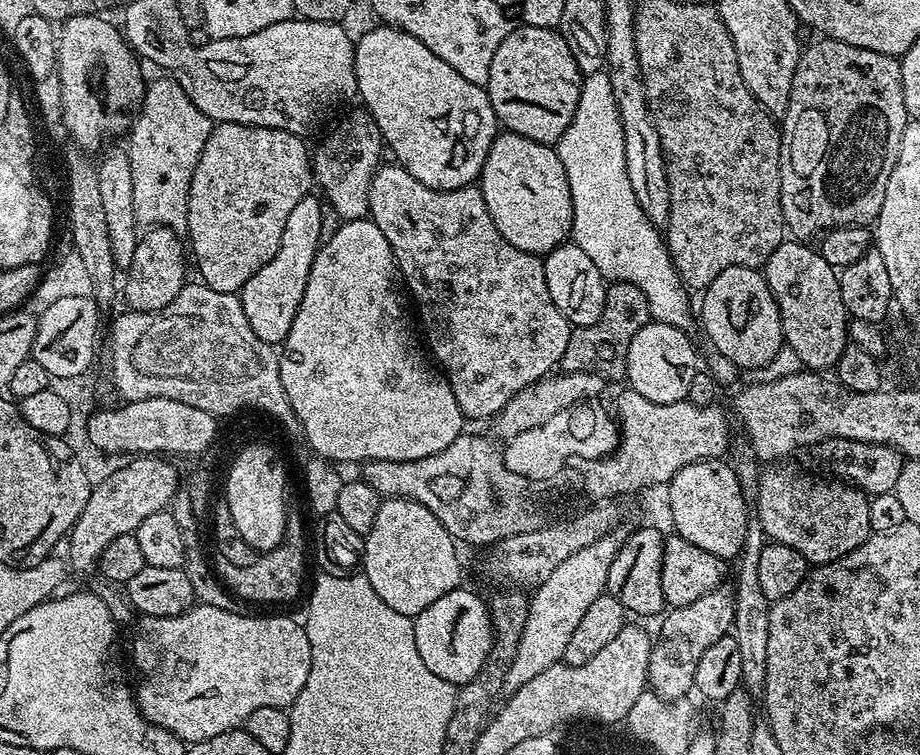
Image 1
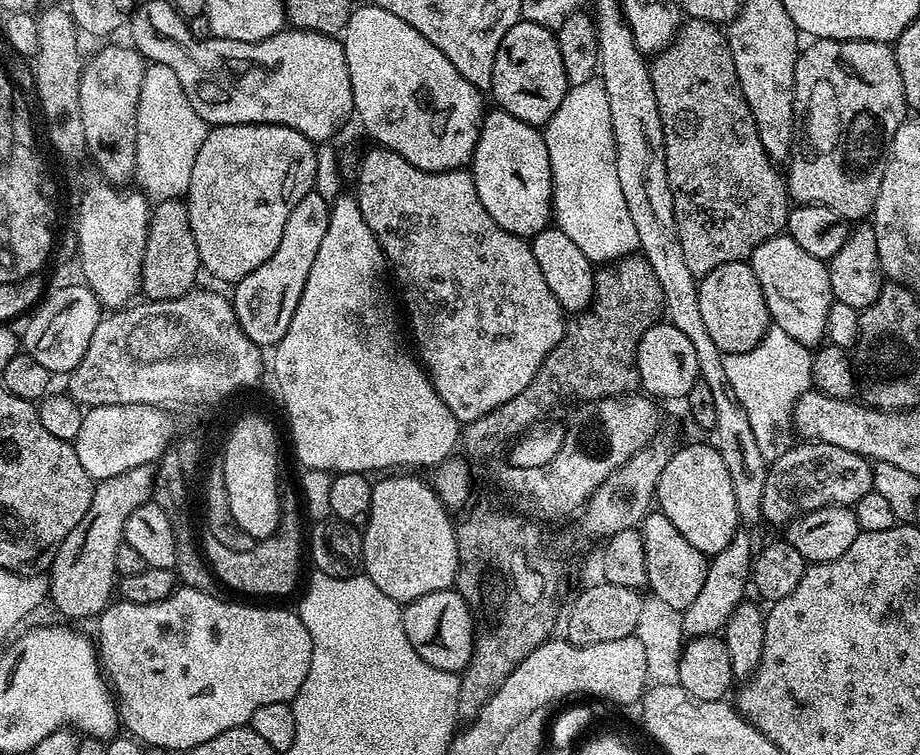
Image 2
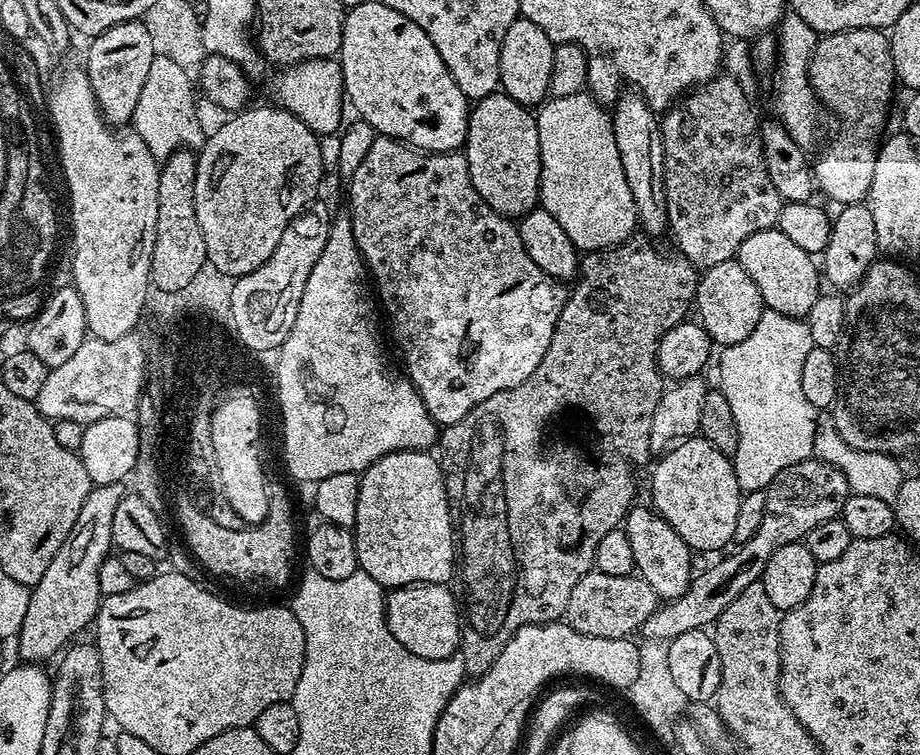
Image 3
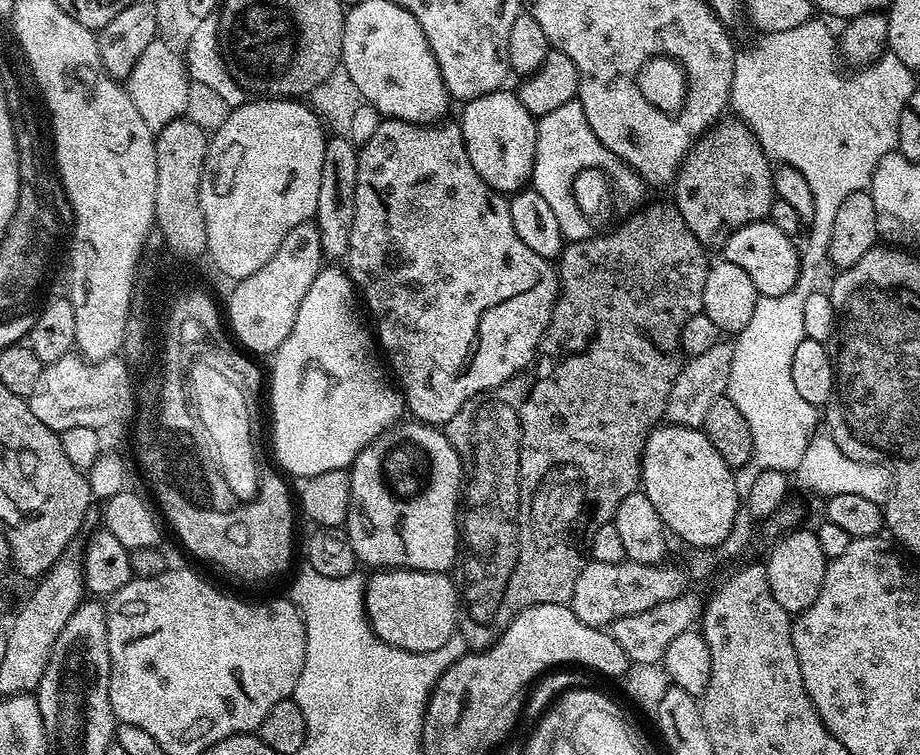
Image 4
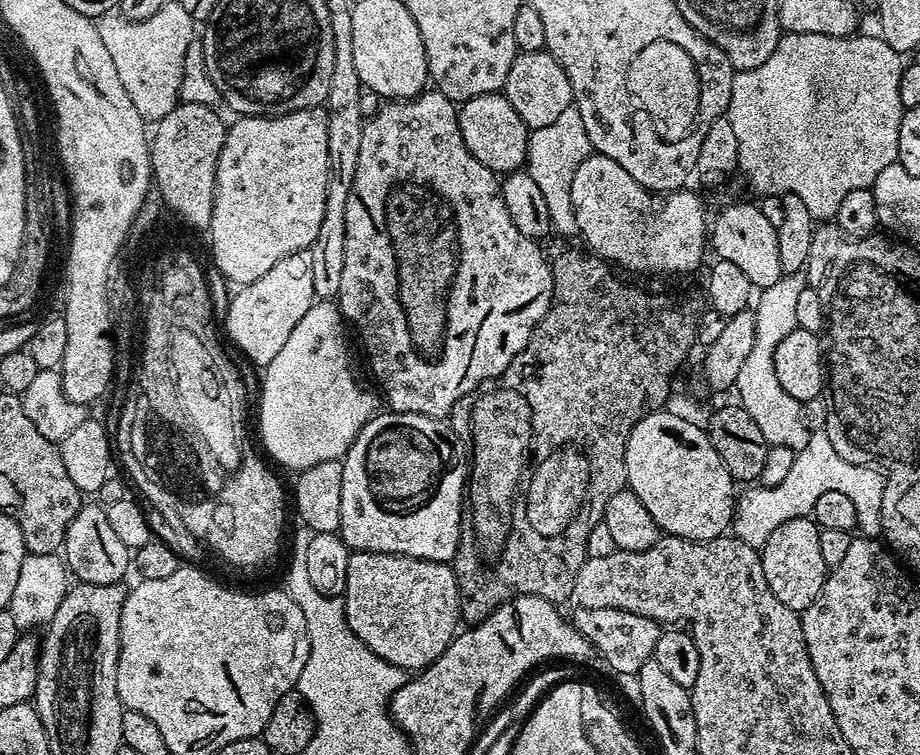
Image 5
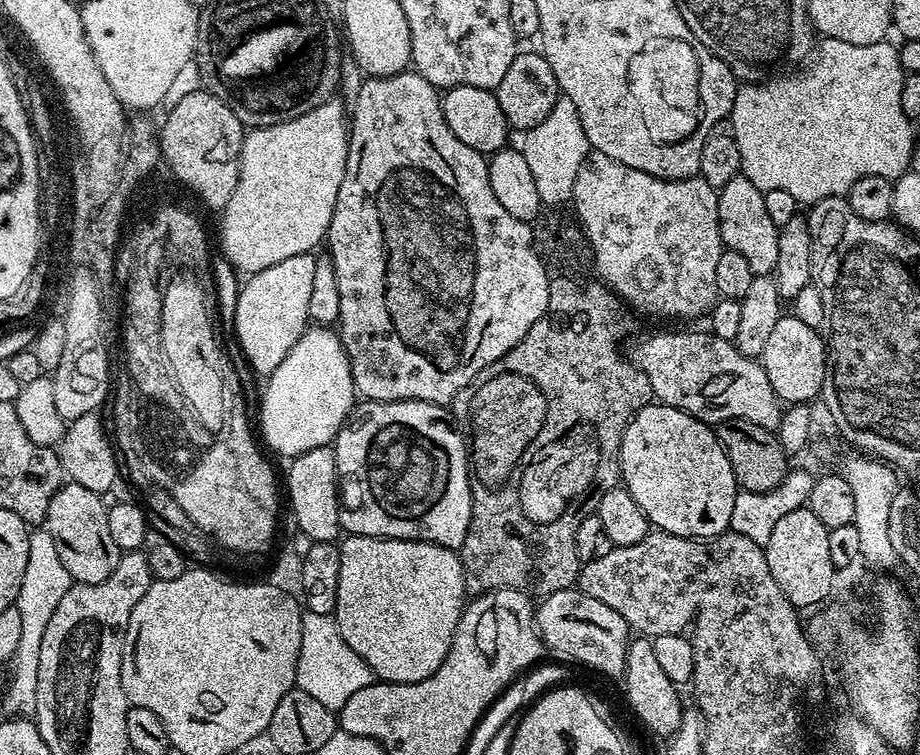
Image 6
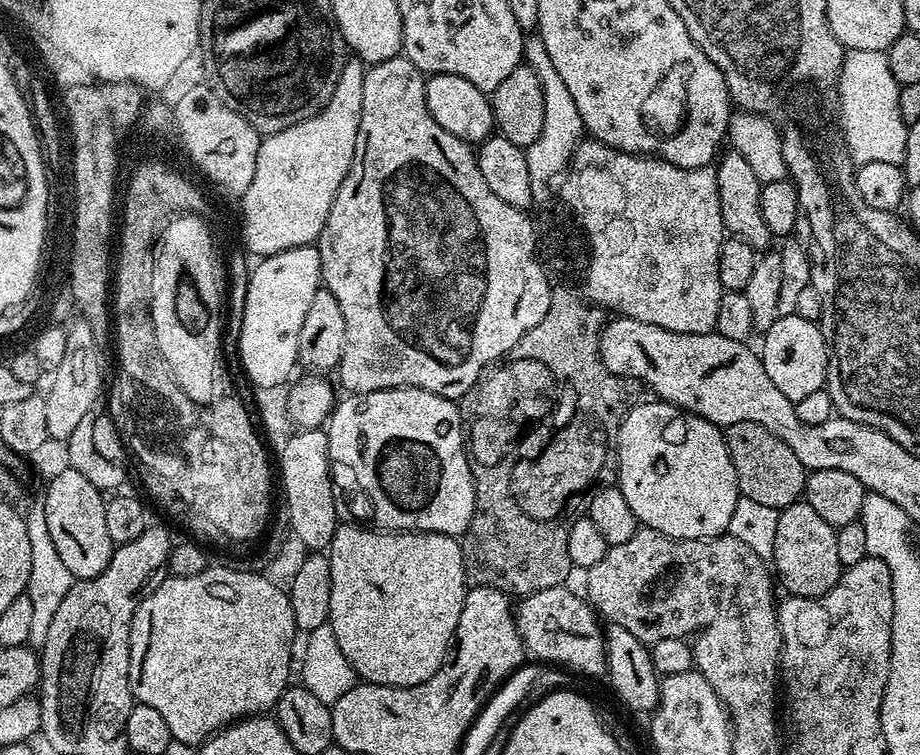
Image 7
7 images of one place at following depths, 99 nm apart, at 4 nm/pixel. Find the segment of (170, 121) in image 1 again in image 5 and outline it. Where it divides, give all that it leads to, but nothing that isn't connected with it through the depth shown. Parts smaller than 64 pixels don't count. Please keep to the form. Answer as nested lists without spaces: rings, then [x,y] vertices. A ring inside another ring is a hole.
[[[166,2],[150,18],[133,20],[123,25],[121,32],[105,35],[106,50],[110,50],[110,58],[118,70],[118,78],[122,78],[122,86],[126,86],[126,94],[130,94],[130,102],[143,116],[145,121],[155,122],[162,119],[170,110],[174,110],[180,100],[180,83],[183,78],[183,60],[187,47],[194,39],[192,33],[192,16],[180,4]]]

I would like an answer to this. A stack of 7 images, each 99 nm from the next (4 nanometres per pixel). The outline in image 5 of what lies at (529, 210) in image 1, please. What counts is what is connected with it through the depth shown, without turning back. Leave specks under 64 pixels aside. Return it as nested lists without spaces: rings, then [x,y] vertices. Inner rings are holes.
[[[491,92],[463,101],[459,105],[458,115],[462,138],[470,154],[474,154],[474,158],[478,158],[482,166],[497,174],[507,174],[525,167],[530,129],[524,125],[522,118],[518,118],[518,110],[510,106],[504,95],[500,92]]]

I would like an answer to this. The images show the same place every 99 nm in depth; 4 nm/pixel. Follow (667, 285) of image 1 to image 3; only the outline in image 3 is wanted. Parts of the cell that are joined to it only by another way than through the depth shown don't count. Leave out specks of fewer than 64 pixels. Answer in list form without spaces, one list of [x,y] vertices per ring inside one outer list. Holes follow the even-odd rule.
[[[591,92],[552,96],[535,113],[540,143],[539,203],[558,218],[570,242],[581,252],[620,244],[637,231],[634,197],[623,174],[612,117]]]

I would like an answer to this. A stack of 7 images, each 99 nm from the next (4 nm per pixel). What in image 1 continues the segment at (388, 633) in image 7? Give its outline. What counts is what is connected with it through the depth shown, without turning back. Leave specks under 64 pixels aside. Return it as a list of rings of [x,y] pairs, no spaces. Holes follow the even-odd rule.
[[[467,586],[450,590],[450,594],[442,594],[438,602],[426,606],[426,610],[422,610],[414,617],[412,625],[414,626],[414,643],[418,645],[418,655],[422,658],[422,662],[426,662],[430,674],[457,686],[470,682],[470,678],[474,678],[474,674],[482,670],[492,649],[492,613],[489,605],[478,593],[471,592]]]

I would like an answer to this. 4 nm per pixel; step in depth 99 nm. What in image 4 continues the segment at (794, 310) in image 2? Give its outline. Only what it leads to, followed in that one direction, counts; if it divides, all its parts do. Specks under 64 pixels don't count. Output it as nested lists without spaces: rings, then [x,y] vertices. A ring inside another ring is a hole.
[[[759,220],[734,230],[734,234],[730,234],[728,241],[722,245],[722,256],[750,274],[750,282],[754,282],[759,295],[782,295],[794,287],[800,276],[800,252],[792,244],[795,244],[793,237],[782,234],[778,226],[768,220]]]

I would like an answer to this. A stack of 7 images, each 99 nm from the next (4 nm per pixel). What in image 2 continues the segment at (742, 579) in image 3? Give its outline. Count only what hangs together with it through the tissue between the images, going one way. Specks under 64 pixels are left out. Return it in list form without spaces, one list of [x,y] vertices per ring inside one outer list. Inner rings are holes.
[[[799,442],[787,447],[768,464],[762,495],[763,523],[783,529],[805,512],[833,506],[854,506],[862,494],[873,491],[873,465],[865,456],[819,442]]]

